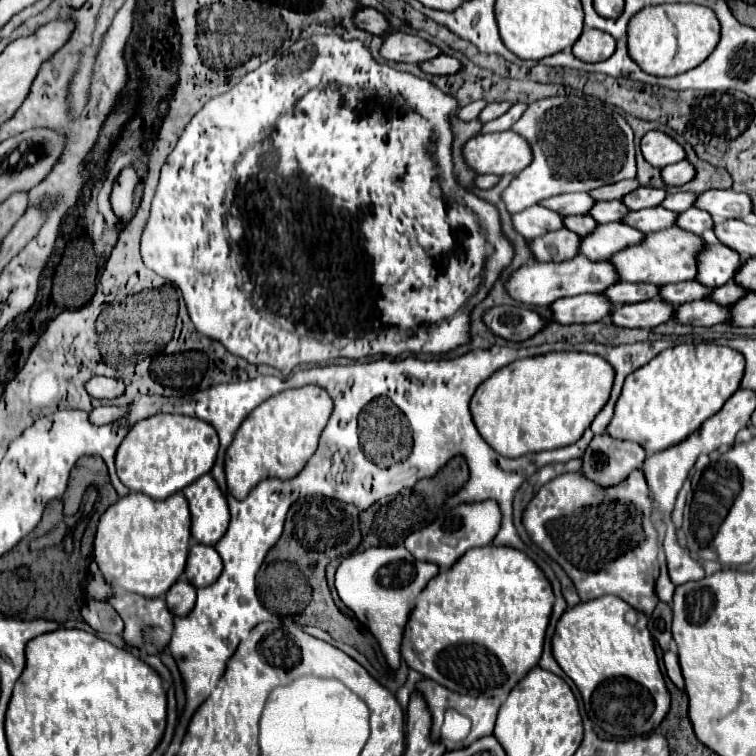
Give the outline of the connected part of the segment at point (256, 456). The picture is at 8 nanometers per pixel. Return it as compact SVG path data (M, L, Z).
M319 385L289 389L257 407L237 431L225 455L227 487L233 497L245 499L251 489L267 479L293 479L301 473L319 445L319 437L333 413L333 399Z

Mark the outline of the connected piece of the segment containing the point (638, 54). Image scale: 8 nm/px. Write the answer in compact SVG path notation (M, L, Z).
M671 3L641 9L629 21L629 35L633 35L633 43L629 41L629 53L645 73L657 77L673 77L697 67L697 63L703 63L713 53L721 37L721 23L715 11L709 7L693 3Z

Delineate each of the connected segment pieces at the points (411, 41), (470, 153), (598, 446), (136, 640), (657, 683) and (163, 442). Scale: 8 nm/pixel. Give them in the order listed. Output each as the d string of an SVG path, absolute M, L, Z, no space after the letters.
M391 31L385 39L383 39L383 47L381 47L381 55L389 61L403 61L403 63L415 63L419 65L421 61L429 61L439 57L443 51L421 39L415 35L407 35L407 33L397 33Z
M513 131L481 133L467 141L463 153L471 169L493 175L521 173L533 161L529 143Z
M595 435L583 455L583 473L603 487L623 481L645 461L645 449L633 441Z
M117 593L109 599L109 603L115 607L115 611L125 621L123 637L129 645L133 645L135 649L141 649L145 653L151 653L151 655L157 655L157 653L167 649L169 637L171 637L171 631L173 631L173 615L169 613L163 597L149 599L149 597L133 595L133 593Z
M613 595L579 603L567 609L553 635L553 655L579 687L589 719L613 737L635 737L657 729L671 703L647 627L649 617L637 613L635 625L629 625L625 613L637 611Z
M155 415L139 421L117 449L117 475L129 491L145 493L153 499L167 499L187 485L207 475L219 453L219 435L207 421L187 415Z

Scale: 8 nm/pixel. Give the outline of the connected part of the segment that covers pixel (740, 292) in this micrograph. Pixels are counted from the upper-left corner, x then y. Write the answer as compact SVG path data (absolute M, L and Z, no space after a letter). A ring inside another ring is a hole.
M729 281L729 285L723 285L723 287L713 289L713 297L709 297L709 299L717 301L721 305L735 305L735 301L743 299L745 295L749 295L749 291L745 287L741 287L739 283Z

